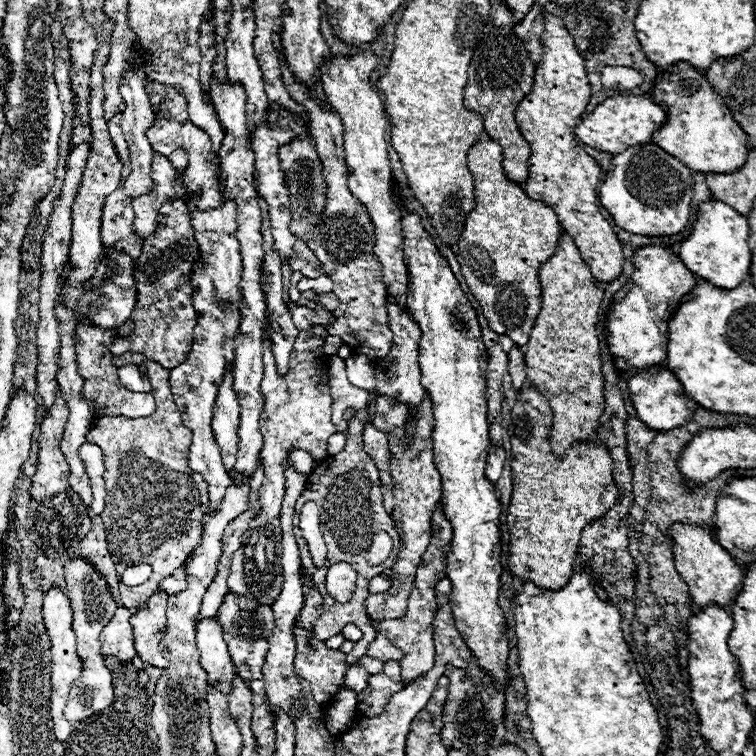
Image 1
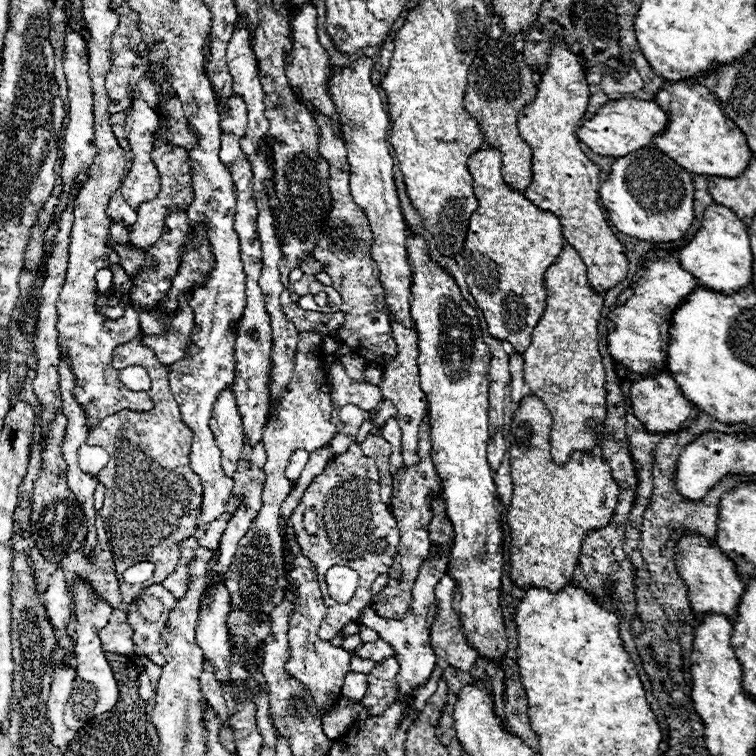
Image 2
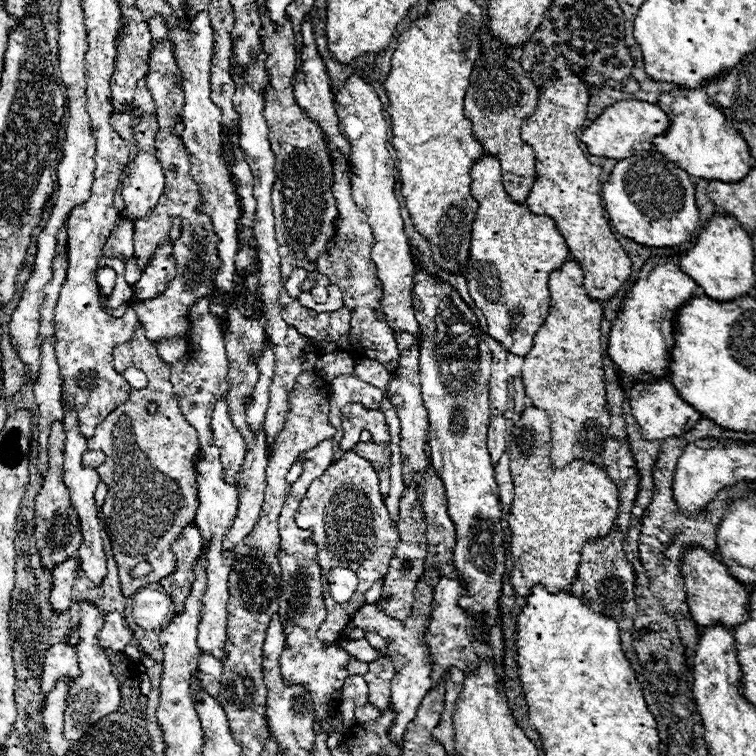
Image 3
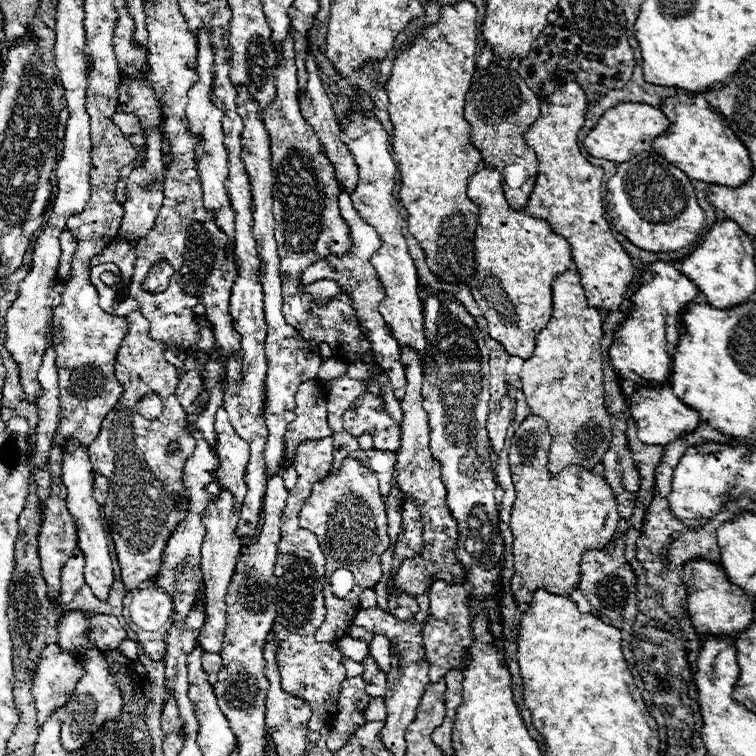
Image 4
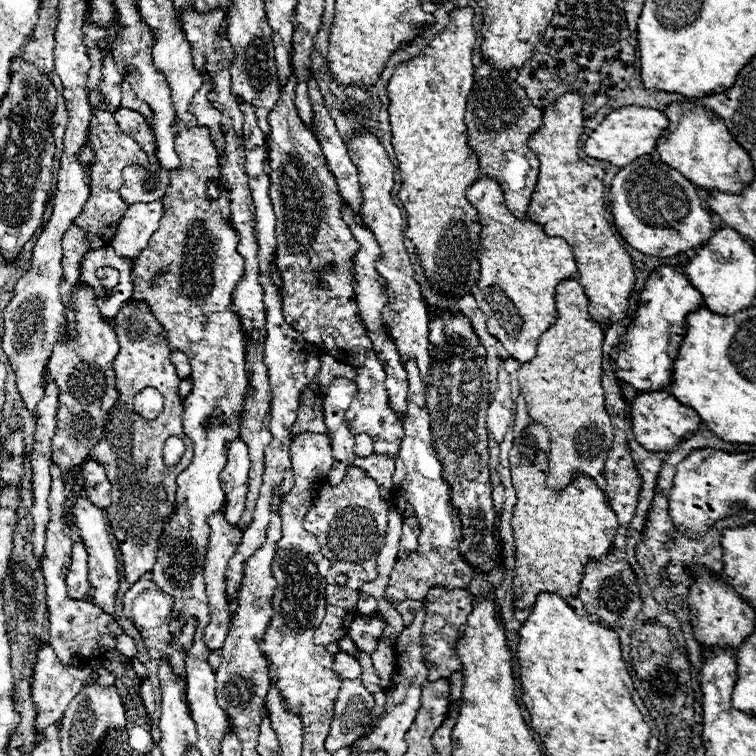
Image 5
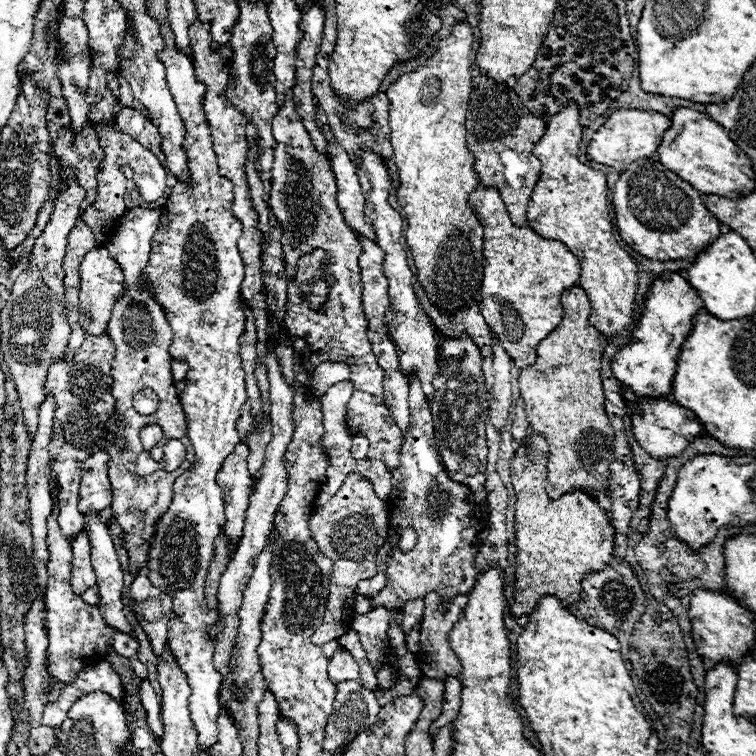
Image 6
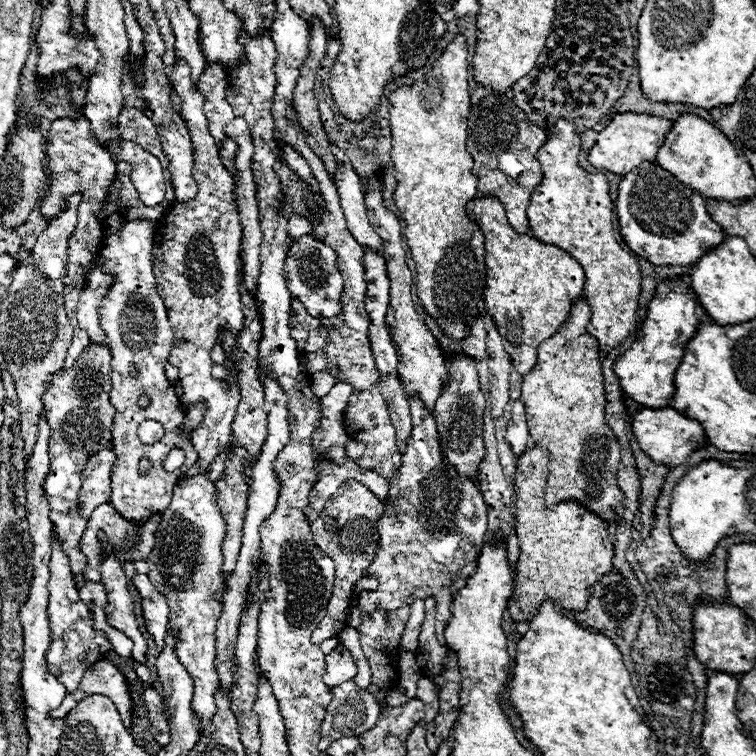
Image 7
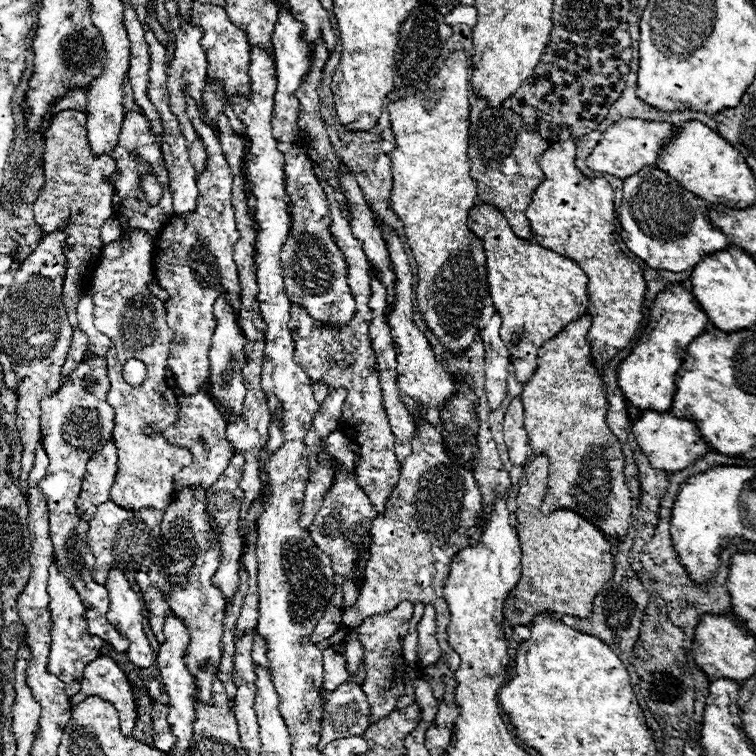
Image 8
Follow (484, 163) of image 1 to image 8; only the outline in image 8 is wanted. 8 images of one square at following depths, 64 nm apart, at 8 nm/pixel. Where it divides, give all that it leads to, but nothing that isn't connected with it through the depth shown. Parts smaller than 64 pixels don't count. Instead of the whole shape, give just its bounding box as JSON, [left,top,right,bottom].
[468,204,588,384]

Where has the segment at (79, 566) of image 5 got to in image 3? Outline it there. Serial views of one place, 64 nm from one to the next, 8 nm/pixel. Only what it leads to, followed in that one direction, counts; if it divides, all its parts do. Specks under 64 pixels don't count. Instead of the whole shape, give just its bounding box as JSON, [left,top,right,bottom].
[50,558,76,612]

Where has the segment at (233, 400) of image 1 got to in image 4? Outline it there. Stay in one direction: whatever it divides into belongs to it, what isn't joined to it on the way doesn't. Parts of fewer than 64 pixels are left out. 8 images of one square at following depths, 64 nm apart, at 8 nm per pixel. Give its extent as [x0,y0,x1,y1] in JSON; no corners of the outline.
[214,406,248,508]

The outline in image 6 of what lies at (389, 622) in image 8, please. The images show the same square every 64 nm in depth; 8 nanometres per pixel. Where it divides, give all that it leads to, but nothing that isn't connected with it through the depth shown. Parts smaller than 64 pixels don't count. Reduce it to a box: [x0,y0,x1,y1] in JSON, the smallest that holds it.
[352,608,392,668]

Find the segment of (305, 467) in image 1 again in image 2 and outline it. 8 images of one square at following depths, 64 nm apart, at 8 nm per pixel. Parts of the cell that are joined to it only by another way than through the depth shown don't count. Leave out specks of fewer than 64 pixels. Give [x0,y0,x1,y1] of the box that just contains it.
[285,450,309,481]

